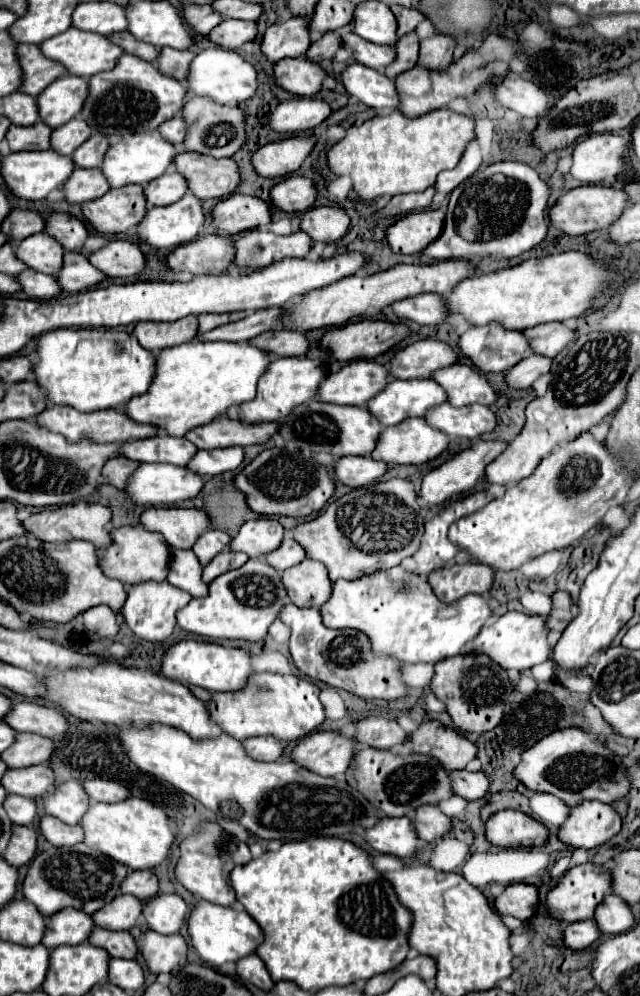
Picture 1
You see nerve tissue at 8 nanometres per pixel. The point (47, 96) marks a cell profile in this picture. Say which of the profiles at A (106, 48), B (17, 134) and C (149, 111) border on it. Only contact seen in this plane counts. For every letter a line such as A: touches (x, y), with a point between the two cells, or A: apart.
A: touches (77, 75)
B: touches (45, 123)
C: touches (86, 97)

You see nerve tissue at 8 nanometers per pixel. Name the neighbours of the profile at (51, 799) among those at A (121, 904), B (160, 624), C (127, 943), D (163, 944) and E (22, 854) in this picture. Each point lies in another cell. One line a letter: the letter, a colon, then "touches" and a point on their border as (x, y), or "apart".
A: apart
B: apart
C: apart
D: apart
E: apart

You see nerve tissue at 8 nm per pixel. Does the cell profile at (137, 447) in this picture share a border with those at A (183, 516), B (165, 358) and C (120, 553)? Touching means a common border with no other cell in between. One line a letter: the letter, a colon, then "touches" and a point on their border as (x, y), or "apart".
A: apart
B: touches (171, 435)
C: apart

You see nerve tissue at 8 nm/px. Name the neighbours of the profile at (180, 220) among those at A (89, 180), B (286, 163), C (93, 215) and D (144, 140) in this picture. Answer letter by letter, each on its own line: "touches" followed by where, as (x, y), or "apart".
A: apart
B: apart
C: touches (143, 217)
D: apart

